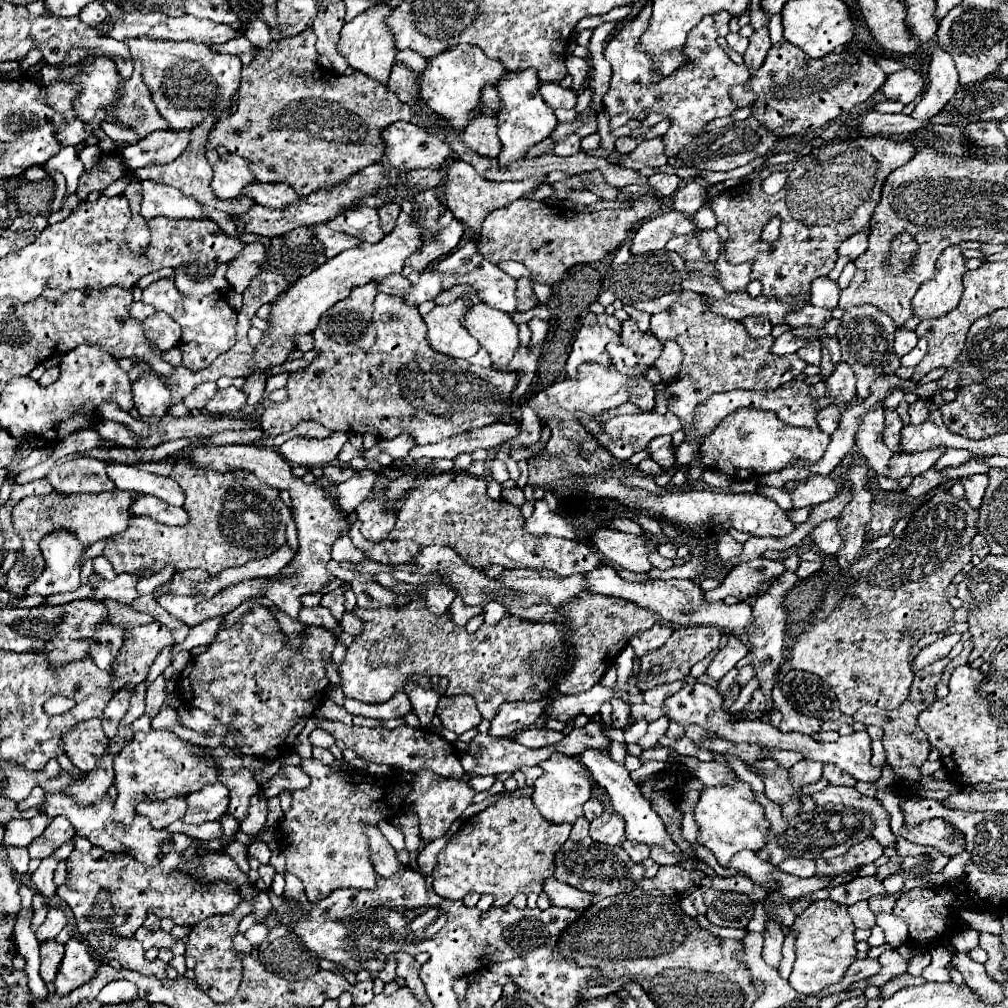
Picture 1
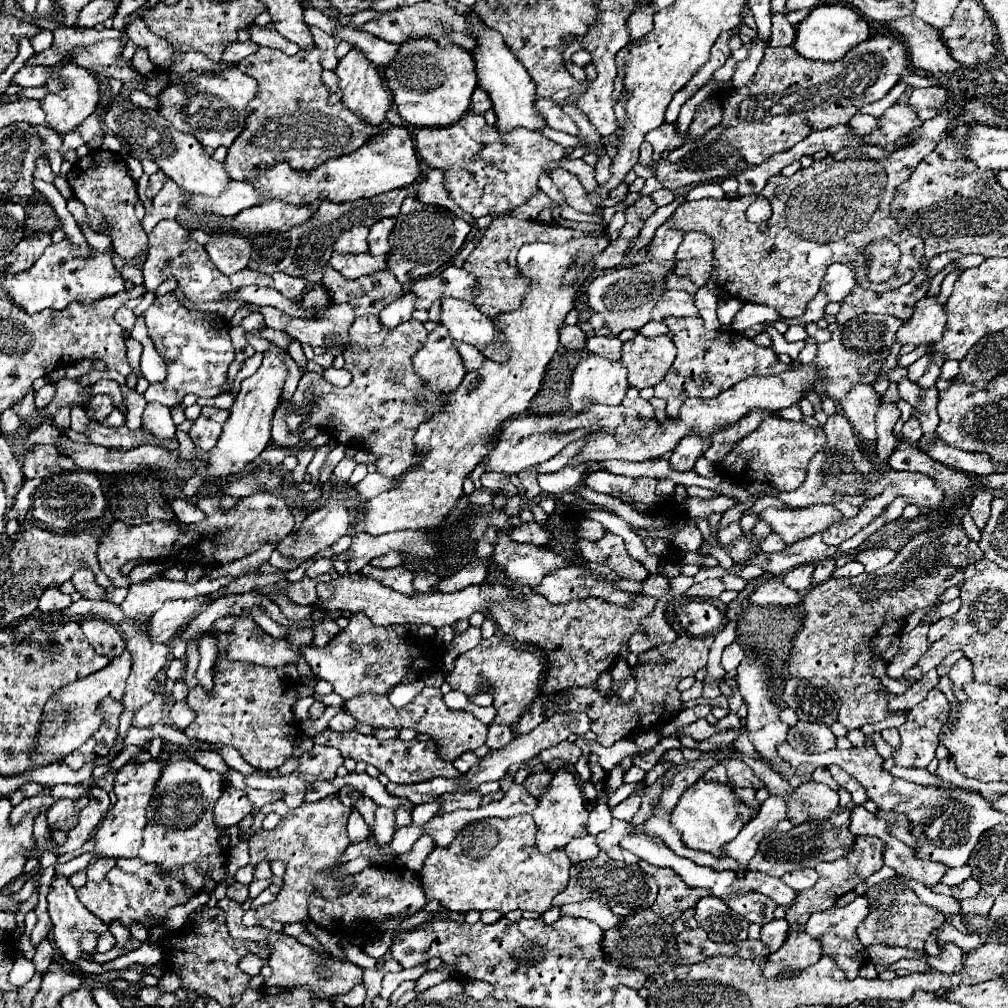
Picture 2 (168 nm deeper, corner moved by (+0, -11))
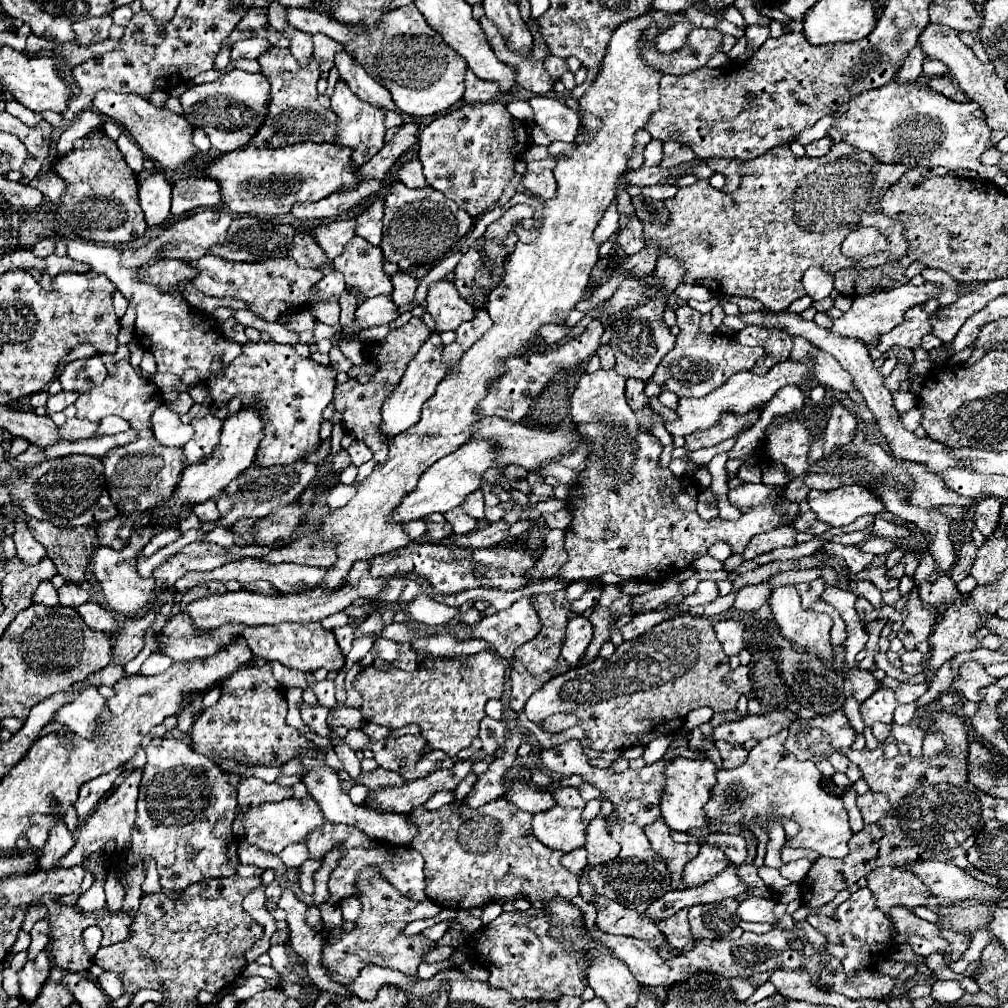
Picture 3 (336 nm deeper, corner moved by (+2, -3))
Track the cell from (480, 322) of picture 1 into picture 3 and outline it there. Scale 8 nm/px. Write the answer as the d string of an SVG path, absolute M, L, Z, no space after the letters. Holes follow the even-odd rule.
M446 280L428 286L426 310L432 314L438 332L456 330L462 322L468 322L474 316L474 308L466 304L454 284Z

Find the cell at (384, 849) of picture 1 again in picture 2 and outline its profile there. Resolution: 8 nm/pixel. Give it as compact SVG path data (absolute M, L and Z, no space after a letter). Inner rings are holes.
M352 810L352 814L350 814L350 820L348 820L348 836L350 836L350 842L354 842L354 844L368 842L368 838L372 836L368 824L364 822L364 818L360 816L358 810Z

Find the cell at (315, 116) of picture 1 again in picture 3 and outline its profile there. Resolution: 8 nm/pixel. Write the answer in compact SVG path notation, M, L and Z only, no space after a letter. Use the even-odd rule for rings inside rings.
M270 48L270 52L258 58L262 66L262 74L272 84L270 112L264 120L264 126L250 140L252 146L258 148L278 148L296 142L332 142L336 134L336 116L332 110L326 110L316 102L316 82L320 78L319 64L310 60L306 68L300 68L296 60L286 54L282 48Z

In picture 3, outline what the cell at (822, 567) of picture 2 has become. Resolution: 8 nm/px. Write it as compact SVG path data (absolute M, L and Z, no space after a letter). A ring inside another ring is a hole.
M830 542L830 544L826 544L826 550L828 550L828 554L834 554L838 558L844 558L846 564L848 564L848 570L852 570L854 574L866 570L874 562L880 562L880 564L886 562L886 556L884 554L880 554L880 556L866 554L858 546L842 546L842 544Z

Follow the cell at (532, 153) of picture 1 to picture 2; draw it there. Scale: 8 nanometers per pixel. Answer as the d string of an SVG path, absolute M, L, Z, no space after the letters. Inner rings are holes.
M472 112L446 128L418 128L416 150L430 168L444 172L450 196L474 218L514 210L528 202L528 198L538 192L538 178L546 164L556 162L566 154L564 146L544 138L538 132L516 128L502 134L496 126L486 124L484 116Z

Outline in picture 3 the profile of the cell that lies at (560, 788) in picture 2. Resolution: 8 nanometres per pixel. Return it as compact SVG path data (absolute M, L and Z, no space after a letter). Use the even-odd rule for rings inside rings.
M554 806L548 812L534 814L532 832L544 846L568 854L586 844L586 824L582 810Z

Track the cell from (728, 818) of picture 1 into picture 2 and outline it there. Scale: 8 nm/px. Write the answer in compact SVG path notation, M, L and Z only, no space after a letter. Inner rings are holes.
M700 778L694 786L690 786L684 792L680 802L672 810L670 824L676 830L680 830L682 842L688 848L706 850L716 858L726 858L724 846L730 840L734 840L734 836L740 832L740 828L744 828L744 824L748 820L752 820L752 814L754 814L754 808L750 804L746 804L744 800L740 800L732 792L730 786L720 784L720 782L706 782Z

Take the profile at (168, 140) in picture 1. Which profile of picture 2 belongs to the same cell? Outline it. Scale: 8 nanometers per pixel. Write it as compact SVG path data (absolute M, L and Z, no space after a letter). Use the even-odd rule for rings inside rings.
M158 170L156 174L152 174L152 176L150 176L150 182L148 182L148 188L146 188L146 196L148 196L148 198L154 198L154 196L156 196L156 192L162 188L164 180L166 180L164 172L160 172L160 170Z

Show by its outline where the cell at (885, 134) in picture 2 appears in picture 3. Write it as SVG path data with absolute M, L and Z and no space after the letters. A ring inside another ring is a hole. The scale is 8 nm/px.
M890 82L882 88L874 88L854 96L848 104L842 104L834 116L834 128L842 142L872 152L882 164L906 164L908 168L944 166L948 170L976 168L981 179L992 181L999 172L996 165L978 162L984 150L990 148L990 128L984 112L976 102L954 102L928 88L926 82Z

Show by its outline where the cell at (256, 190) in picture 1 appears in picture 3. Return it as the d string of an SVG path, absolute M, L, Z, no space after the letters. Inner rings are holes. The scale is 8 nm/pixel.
M184 176L172 188L172 214L180 216L196 208L220 206L220 188L216 180L200 176Z

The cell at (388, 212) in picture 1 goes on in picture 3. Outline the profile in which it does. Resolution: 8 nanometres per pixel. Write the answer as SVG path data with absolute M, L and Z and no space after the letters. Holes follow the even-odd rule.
M376 200L356 218L356 234L366 238L374 246L380 246L382 240L382 214L384 214L384 202Z

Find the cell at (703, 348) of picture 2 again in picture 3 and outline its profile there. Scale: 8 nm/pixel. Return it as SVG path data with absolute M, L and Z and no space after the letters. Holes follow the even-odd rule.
M690 306L676 308L676 316L678 316L676 326L680 328L680 334L676 338L676 346L662 358L662 364L658 364L658 368L650 380L656 382L662 390L674 392L678 398L706 396L712 390L716 390L718 386L722 386L732 374L736 374L740 370L750 370L756 364L756 360L764 356L762 348L740 346L734 336L702 334L698 330L700 312Z

